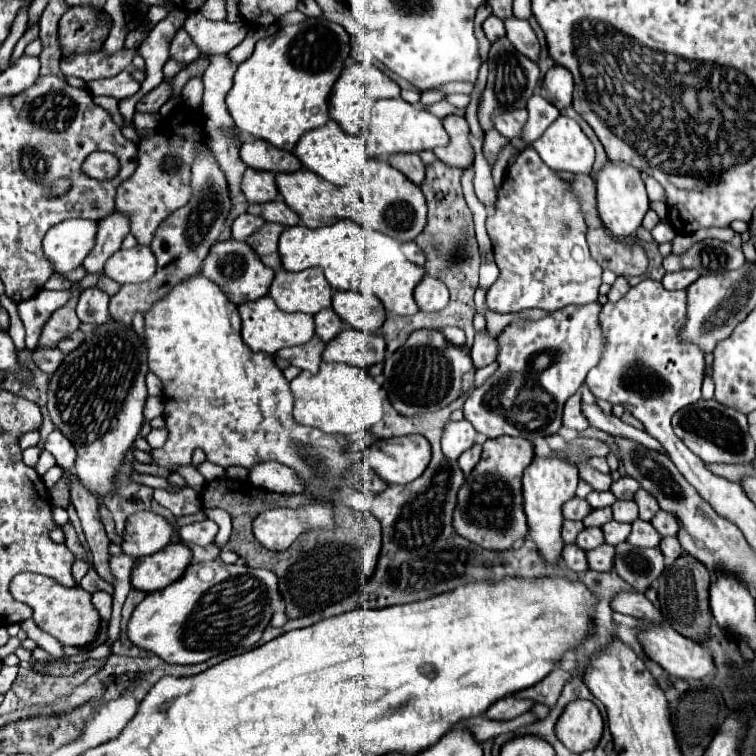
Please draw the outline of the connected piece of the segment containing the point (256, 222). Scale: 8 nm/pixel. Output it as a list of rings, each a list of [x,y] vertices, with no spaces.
[[[240,214],[232,224],[232,236],[236,240],[246,240],[250,234],[254,234],[264,224],[264,218],[252,216],[252,214]]]

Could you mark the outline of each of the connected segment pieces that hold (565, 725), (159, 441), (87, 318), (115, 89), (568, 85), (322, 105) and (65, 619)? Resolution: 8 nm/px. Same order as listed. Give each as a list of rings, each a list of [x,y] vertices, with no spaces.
[[[590,700],[570,702],[556,722],[556,734],[568,746],[568,750],[582,754],[596,748],[602,738],[604,720],[600,710]]]
[[[152,430],[152,432],[146,436],[146,442],[148,442],[152,448],[162,448],[164,442],[166,442],[166,436],[168,436],[166,430]]]
[[[98,286],[82,290],[78,298],[78,306],[76,306],[76,314],[80,322],[88,322],[96,326],[108,322],[108,300],[110,296]]]
[[[123,70],[113,78],[94,80],[87,86],[93,96],[111,96],[117,100],[130,97],[140,89],[140,83],[132,78],[128,70]]]
[[[556,64],[546,72],[540,94],[558,110],[562,110],[572,104],[572,90],[574,90],[574,82],[572,82],[570,70]]]
[[[310,18],[306,24],[286,26],[280,36],[258,40],[254,54],[238,66],[232,90],[226,96],[234,124],[242,132],[290,152],[304,132],[330,120],[328,96],[348,54],[348,32],[340,24],[324,18]]]
[[[22,572],[14,576],[10,582],[10,592],[16,600],[28,604],[34,610],[34,622],[42,632],[48,632],[64,646],[76,646],[84,648],[90,646],[100,630],[100,616],[98,610],[92,604],[92,594],[86,592],[82,586],[64,588],[58,582],[52,582],[52,578],[32,572]]]

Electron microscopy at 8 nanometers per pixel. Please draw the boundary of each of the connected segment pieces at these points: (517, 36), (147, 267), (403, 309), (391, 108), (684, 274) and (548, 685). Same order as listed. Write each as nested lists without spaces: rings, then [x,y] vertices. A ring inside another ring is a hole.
[[[508,18],[508,20],[504,20],[504,24],[506,24],[506,36],[516,46],[516,50],[520,50],[530,60],[538,62],[538,58],[540,58],[540,42],[538,42],[534,30],[530,28],[528,20]]]
[[[140,244],[130,250],[118,250],[108,258],[104,272],[118,284],[146,282],[156,272],[156,256],[148,246]]]
[[[412,262],[392,266],[390,276],[388,268],[384,268],[374,280],[374,294],[382,300],[388,312],[400,316],[412,316],[418,312],[418,304],[414,300],[414,288],[422,276],[424,268]]]
[[[394,98],[394,100],[380,100],[372,108],[372,120],[368,126],[366,142],[368,142],[370,158],[386,160],[388,156],[394,156],[394,154],[410,154],[410,152],[422,152],[422,150],[448,146],[448,134],[438,116],[414,104],[408,104],[402,98]]]
[[[680,270],[680,274],[666,274],[662,284],[666,290],[686,290],[698,278],[700,274],[696,274],[696,270]]]
[[[554,668],[544,680],[540,680],[538,684],[526,688],[526,690],[520,690],[516,692],[514,696],[518,698],[526,698],[526,700],[534,700],[534,702],[540,702],[540,704],[546,704],[546,706],[554,706],[558,696],[560,696],[560,690],[564,686],[564,682],[570,678],[570,672],[564,672],[560,668]]]

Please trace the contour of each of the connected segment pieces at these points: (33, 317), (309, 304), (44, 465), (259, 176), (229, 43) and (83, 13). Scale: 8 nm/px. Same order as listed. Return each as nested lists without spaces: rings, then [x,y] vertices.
[[[72,282],[70,290],[66,290],[66,292],[42,290],[36,298],[30,298],[28,302],[18,304],[18,316],[26,328],[26,348],[28,350],[36,348],[38,336],[40,336],[40,326],[44,326],[44,322],[56,308],[64,306],[70,300],[74,288],[78,288],[78,286],[80,286],[80,282]]]
[[[306,268],[302,272],[288,272],[288,270],[278,270],[274,276],[274,282],[268,292],[276,304],[284,312],[306,312],[306,314],[316,314],[332,304],[332,288],[326,282],[324,274],[320,268]]]
[[[42,448],[42,452],[40,452],[40,460],[38,460],[38,464],[34,466],[34,470],[42,476],[48,468],[52,468],[56,462],[54,462],[54,458],[52,458],[52,454],[48,454],[48,450],[46,448]]]
[[[246,168],[242,178],[242,192],[250,204],[264,204],[278,198],[278,188],[272,172]]]
[[[198,12],[196,22],[188,24],[188,34],[202,54],[226,54],[248,34],[246,22],[210,22]]]
[[[70,8],[58,24],[58,40],[62,54],[74,54],[74,52],[94,52],[100,50],[108,32],[104,26],[96,26],[98,22],[96,10],[84,10],[82,8]]]

